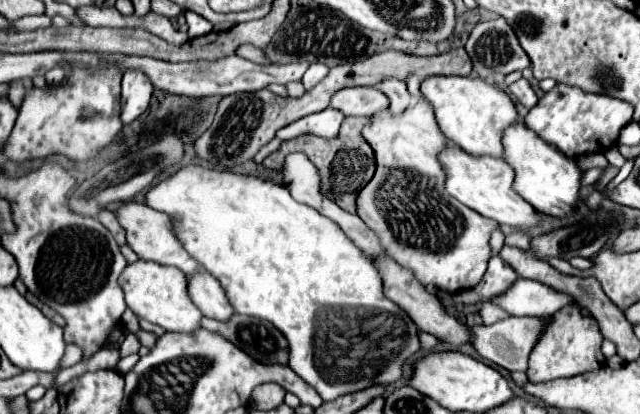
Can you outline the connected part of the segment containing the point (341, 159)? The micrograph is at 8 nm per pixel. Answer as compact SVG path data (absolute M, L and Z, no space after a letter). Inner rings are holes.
M347 117L341 123L341 131L339 131L337 139L319 139L315 135L299 135L291 141L283 141L281 147L277 149L277 153L271 153L263 161L263 165L267 169L277 169L279 171L283 167L285 155L289 155L293 151L305 153L321 173L321 179L323 179L321 191L325 191L325 195L329 199L333 199L341 209L345 209L349 213L355 213L355 199L357 199L359 191L371 181L371 177L375 173L373 149L367 145L367 141L361 135L361 129L367 121L369 121L367 117ZM333 159L335 159L335 169L333 169Z

